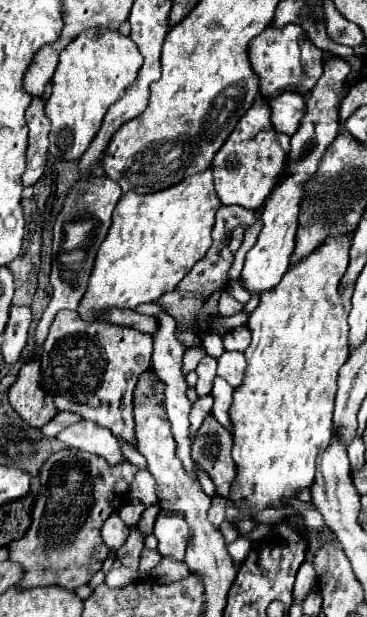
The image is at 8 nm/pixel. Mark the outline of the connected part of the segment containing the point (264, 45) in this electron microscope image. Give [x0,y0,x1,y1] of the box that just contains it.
[248,23,322,99]

